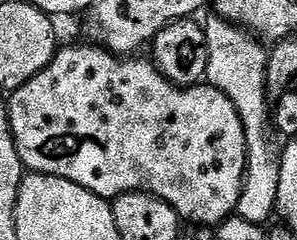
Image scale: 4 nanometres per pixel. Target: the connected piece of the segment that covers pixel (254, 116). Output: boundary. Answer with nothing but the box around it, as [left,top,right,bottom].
[204,16,279,224]

